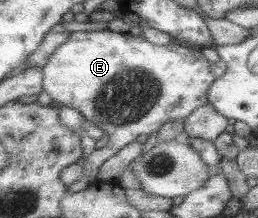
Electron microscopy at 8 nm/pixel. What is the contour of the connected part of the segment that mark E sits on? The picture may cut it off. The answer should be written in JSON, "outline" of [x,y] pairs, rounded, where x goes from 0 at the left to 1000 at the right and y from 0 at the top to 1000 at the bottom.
{"outline":[[[388,142],[271,147],[264,174],[190,248],[159,317],[159,404],[198,454],[198,482],[267,491],[298,509],[322,550],[415,615],[415,656],[360,688],[329,729],[240,775],[229,821],[256,858],[349,794],[372,803],[384,761],[461,683],[523,651],[539,619],[601,615],[647,560],[709,560],[748,500],[802,482],[802,408],[833,367],[818,298],[767,220],[729,216],[663,183],[640,206],[597,206],[550,170],[500,151]]]}

